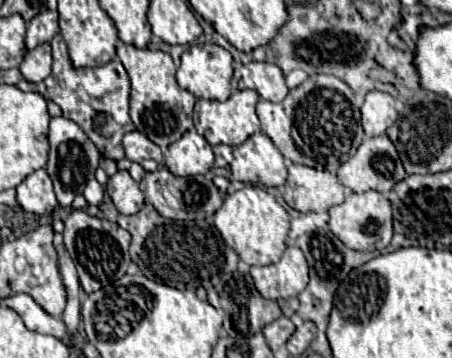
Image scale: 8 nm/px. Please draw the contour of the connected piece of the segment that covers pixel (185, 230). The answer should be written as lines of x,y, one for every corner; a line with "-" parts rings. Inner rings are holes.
110,202
100,204
100,218
108,218
132,234
130,256
140,266
142,272
150,278
154,274
168,286
178,290
196,290
198,286
210,288
220,282
222,274
232,274
238,268
238,254
226,246
216,226
200,226
194,220
164,220
154,206
144,204
138,214
124,216
118,214

